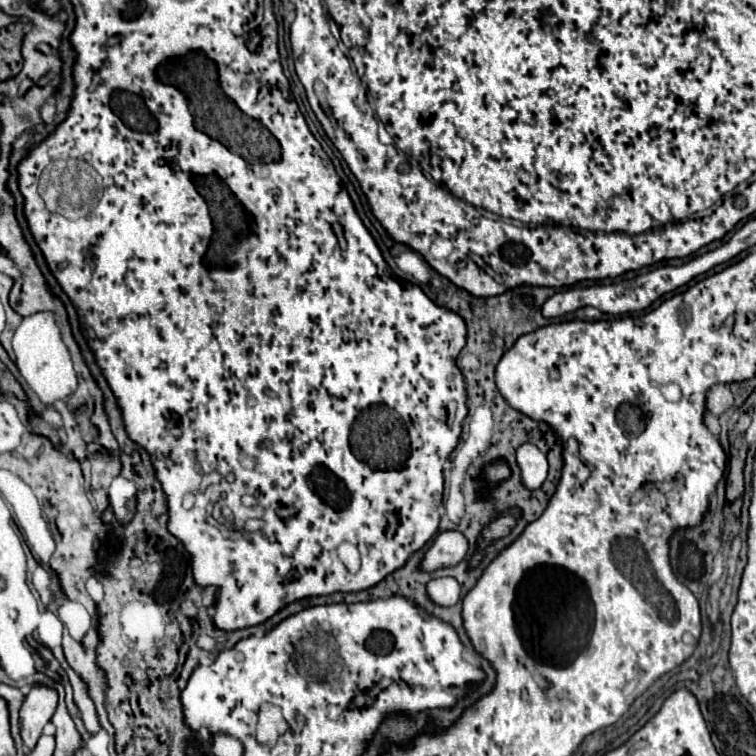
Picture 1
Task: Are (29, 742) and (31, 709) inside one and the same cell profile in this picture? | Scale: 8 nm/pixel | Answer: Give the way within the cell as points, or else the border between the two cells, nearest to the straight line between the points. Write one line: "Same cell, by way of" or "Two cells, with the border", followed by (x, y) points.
Same cell, by way of (27, 739)

